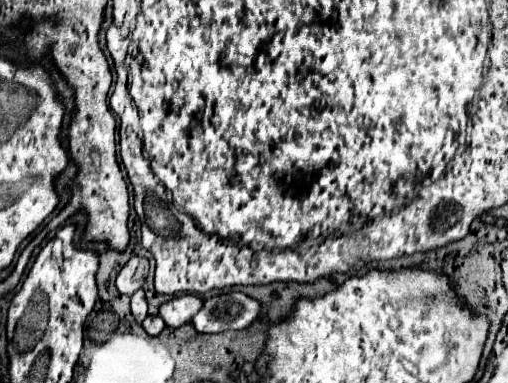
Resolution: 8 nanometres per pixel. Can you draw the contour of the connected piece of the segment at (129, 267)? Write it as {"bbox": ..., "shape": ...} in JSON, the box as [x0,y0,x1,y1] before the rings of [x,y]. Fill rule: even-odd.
{"bbox":[115,257,149,295],"shape":[[[131,257],[115,279],[117,291],[123,295],[133,295],[143,285],[147,273],[149,273],[149,261],[141,257]]]}

